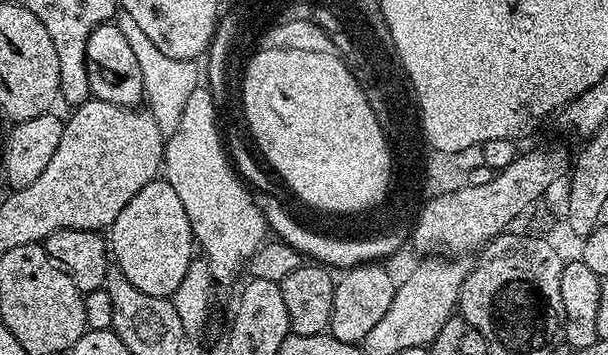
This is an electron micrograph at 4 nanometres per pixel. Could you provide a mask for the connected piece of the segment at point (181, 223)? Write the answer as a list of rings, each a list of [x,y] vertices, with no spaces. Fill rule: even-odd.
[[[161,177],[143,185],[143,189],[139,189],[139,193],[135,193],[135,197],[131,197],[127,205],[123,205],[119,217],[115,217],[115,221],[107,228],[107,246],[116,270],[121,271],[123,277],[127,277],[131,285],[135,285],[135,289],[151,293],[151,297],[172,297],[195,258],[193,230],[187,221],[183,201],[179,201],[175,189],[171,189],[171,185]]]

